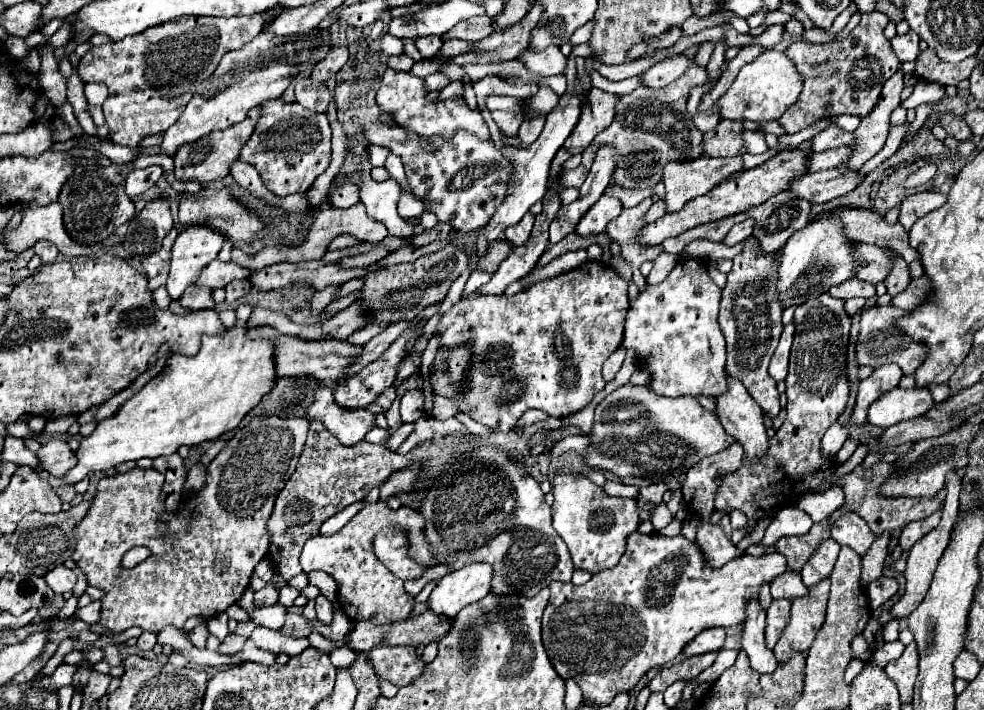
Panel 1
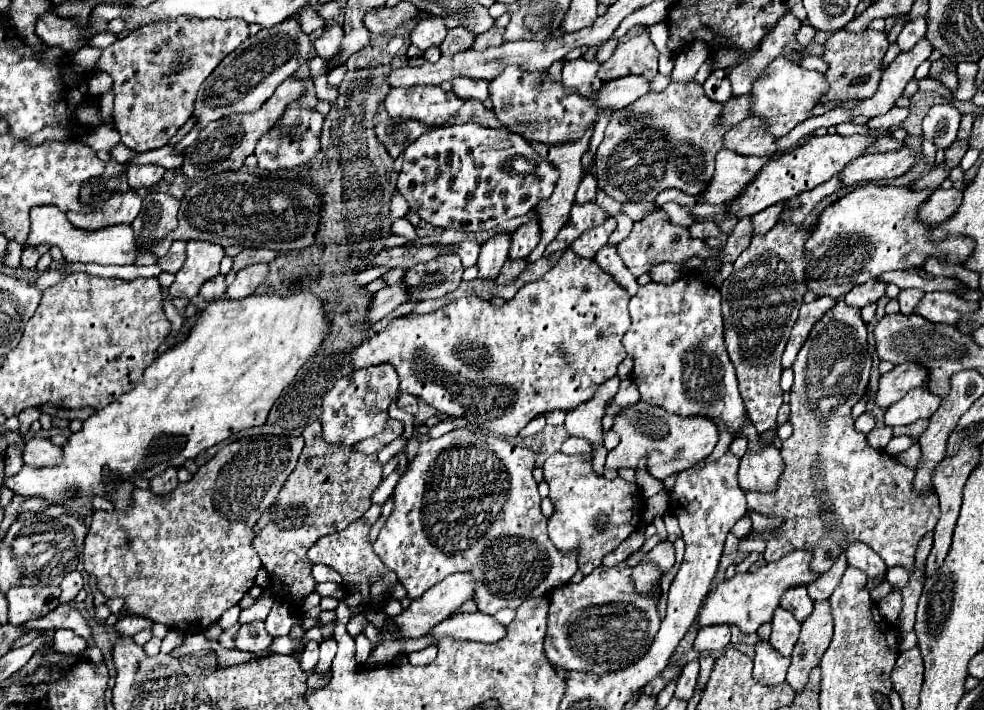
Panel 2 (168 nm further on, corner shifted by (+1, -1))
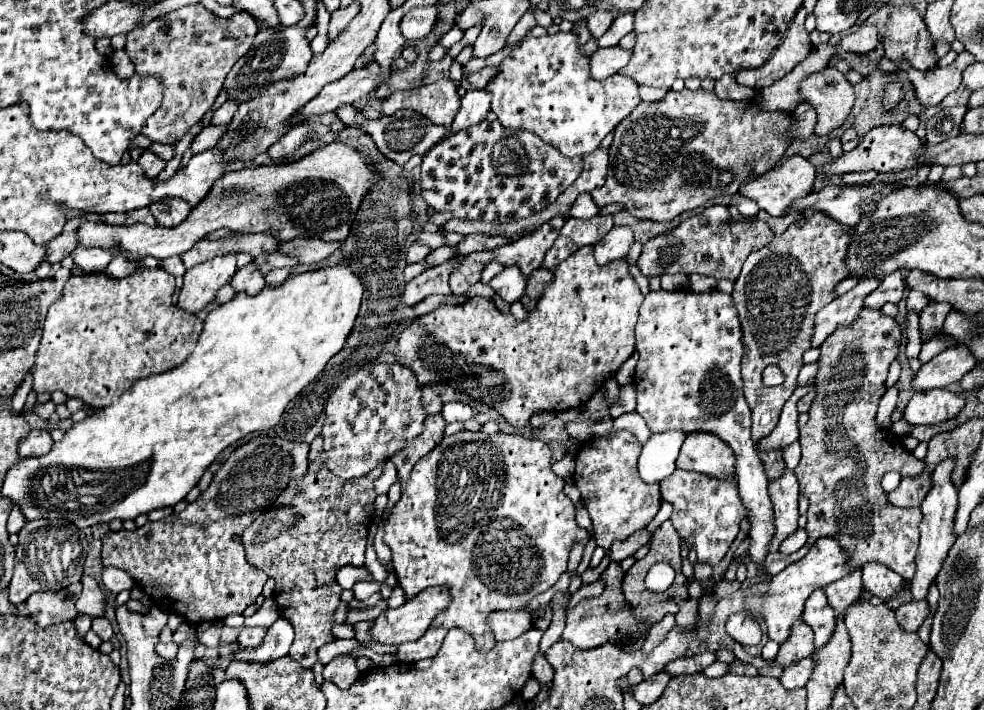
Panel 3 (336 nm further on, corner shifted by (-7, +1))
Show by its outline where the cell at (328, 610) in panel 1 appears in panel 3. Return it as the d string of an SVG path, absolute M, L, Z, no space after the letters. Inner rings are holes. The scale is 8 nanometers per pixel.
M338 655L332 663L328 663L324 667L324 679L332 681L336 687L340 689L350 689L352 681L356 681L356 677L360 677L360 671L356 667L356 659L348 657L348 655Z

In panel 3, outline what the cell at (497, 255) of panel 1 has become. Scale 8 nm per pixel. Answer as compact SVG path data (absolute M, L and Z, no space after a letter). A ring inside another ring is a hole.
M538 269L528 277L528 287L526 287L526 297L522 299L522 305L526 311L536 309L536 301L540 299L540 293L544 289L544 285L548 285L548 281L552 281L552 271L548 269Z

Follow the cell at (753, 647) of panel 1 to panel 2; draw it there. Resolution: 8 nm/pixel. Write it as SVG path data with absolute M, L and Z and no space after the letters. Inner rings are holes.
M756 641L754 645L754 679L762 685L784 683L786 669L790 665L790 657L780 655L772 649L770 641Z

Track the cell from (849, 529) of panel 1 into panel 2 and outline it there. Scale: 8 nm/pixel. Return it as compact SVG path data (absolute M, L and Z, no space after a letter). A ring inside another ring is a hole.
M860 541L848 543L846 557L848 557L848 565L862 569L870 577L886 573L886 565L880 559L880 555L876 555L876 551L872 551L866 543L860 543Z

